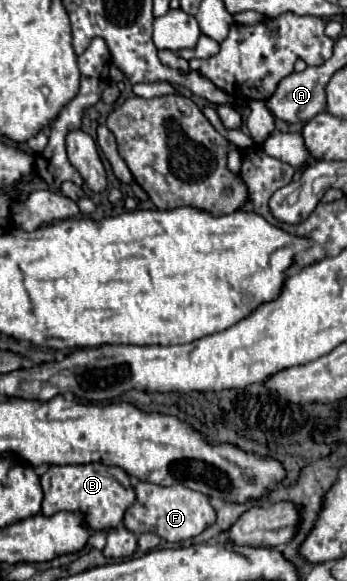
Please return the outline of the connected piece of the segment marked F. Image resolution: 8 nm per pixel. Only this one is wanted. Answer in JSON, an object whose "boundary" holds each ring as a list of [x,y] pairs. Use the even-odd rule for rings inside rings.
{"boundary":[[[136,483],[134,493],[136,493],[136,501],[132,507],[126,509],[122,519],[126,529],[130,527],[134,535],[142,535],[144,531],[150,531],[162,537],[164,541],[176,543],[176,541],[186,541],[190,537],[200,535],[208,525],[216,521],[216,511],[212,509],[208,497],[188,487],[182,487],[182,485],[162,487],[154,483]]]}

